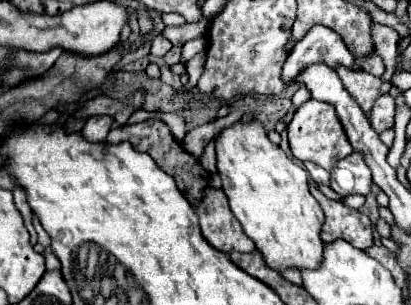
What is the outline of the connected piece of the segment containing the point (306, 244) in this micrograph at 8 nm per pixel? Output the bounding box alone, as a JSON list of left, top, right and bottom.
[214,120,324,272]

